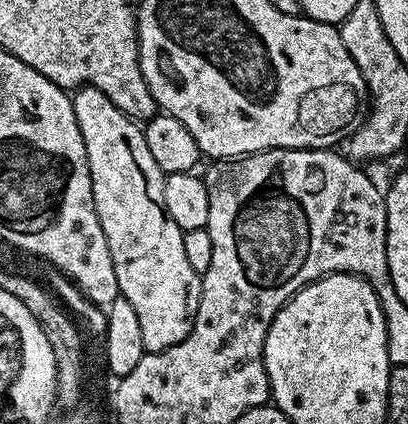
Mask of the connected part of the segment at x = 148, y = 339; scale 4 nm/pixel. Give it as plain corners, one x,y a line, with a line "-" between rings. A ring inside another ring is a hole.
85,85
71,94
74,119
78,119
78,131
86,143
86,159
90,163
90,179
94,207
98,223
102,223
102,235
106,235
106,247
110,247
110,259
114,263
114,276
118,279
120,296
127,299
138,315
138,327
142,327
142,343
149,353
157,353
166,347
174,347
190,335
194,319
198,315
201,274
190,267
186,250
182,247
184,230
172,222
164,209
164,174
154,163
146,148
144,130
131,117
126,116
102,91
93,85

